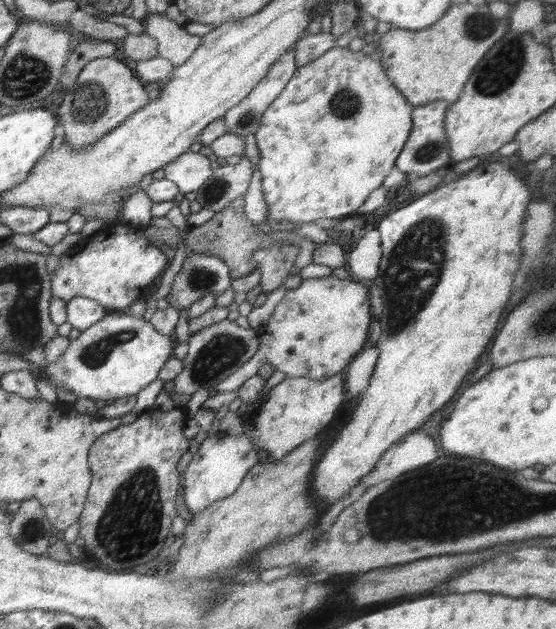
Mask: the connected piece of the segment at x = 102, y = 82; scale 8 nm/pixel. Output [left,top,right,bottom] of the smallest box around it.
[57,57,149,149]

